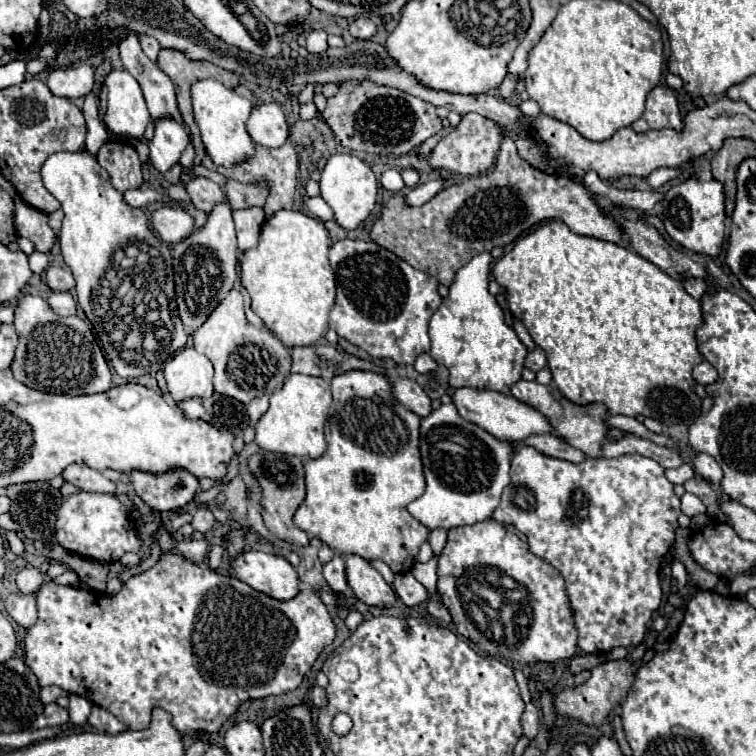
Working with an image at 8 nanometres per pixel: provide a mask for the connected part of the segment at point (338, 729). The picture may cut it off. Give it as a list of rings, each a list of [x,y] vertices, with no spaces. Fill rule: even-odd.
[[[339,713],[332,722],[332,729],[338,735],[347,734],[352,728],[352,720],[345,713]]]

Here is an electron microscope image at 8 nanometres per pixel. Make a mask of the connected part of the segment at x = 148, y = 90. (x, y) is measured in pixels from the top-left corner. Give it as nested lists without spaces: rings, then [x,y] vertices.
[[[127,34],[125,40],[121,40],[119,50],[125,70],[139,82],[143,90],[151,118],[157,120],[163,116],[171,116],[175,120],[181,120],[171,78],[145,56],[137,36]]]

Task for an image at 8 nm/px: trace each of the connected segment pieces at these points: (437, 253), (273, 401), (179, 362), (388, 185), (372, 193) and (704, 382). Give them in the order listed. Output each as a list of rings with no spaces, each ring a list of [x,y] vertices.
[[[511,138],[503,140],[493,170],[443,188],[419,208],[405,206],[403,194],[395,194],[383,206],[381,218],[373,224],[369,236],[413,268],[435,276],[439,284],[451,286],[455,272],[473,256],[515,242],[543,220],[561,220],[575,234],[629,246],[619,220],[607,216],[581,182],[533,168],[517,156]]]
[[[289,374],[283,388],[273,392],[269,398],[269,410],[261,416],[255,426],[255,442],[261,450],[267,452],[279,452],[299,458],[319,458],[327,450],[323,428],[331,404],[331,388],[323,378]]]
[[[185,346],[163,368],[167,388],[175,402],[185,398],[209,398],[213,394],[213,364],[193,346]]]
[[[389,168],[383,172],[381,184],[385,190],[391,190],[391,192],[401,192],[405,188],[405,182],[403,182],[399,170],[395,170],[395,168]]]
[[[333,154],[321,170],[321,196],[333,208],[335,222],[345,230],[357,228],[373,210],[377,200],[377,178],[369,164],[353,154]]]
[[[703,360],[701,364],[697,364],[697,366],[693,368],[693,378],[695,378],[701,386],[709,386],[709,384],[715,384],[717,372],[715,372],[715,368],[713,368],[707,360]]]

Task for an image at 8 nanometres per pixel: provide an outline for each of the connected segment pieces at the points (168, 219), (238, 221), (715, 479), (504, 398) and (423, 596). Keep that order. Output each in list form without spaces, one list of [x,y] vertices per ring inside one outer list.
[[[163,206],[151,214],[151,228],[165,244],[177,244],[195,230],[195,220],[185,210]]]
[[[243,208],[233,212],[233,222],[237,230],[237,246],[239,246],[239,252],[243,254],[245,250],[257,244],[261,224],[265,222],[265,214],[261,208]]]
[[[697,454],[697,458],[693,460],[693,468],[699,476],[703,476],[709,484],[713,486],[719,486],[721,478],[723,478],[723,472],[721,472],[721,466],[709,456],[709,454]]]
[[[459,388],[453,394],[453,404],[457,406],[457,410],[459,410],[459,414],[463,418],[467,418],[469,422],[475,422],[477,426],[487,430],[495,438],[511,442],[511,444],[521,442],[521,440],[525,440],[525,438],[529,438],[533,434],[549,434],[553,430],[547,416],[543,416],[533,406],[513,398],[511,394],[501,394],[501,392],[495,392],[495,390]]]
[[[403,572],[403,574],[395,574],[395,582],[393,588],[397,592],[397,596],[407,604],[407,606],[415,606],[421,604],[429,598],[427,588],[415,580],[415,576],[411,572]]]

